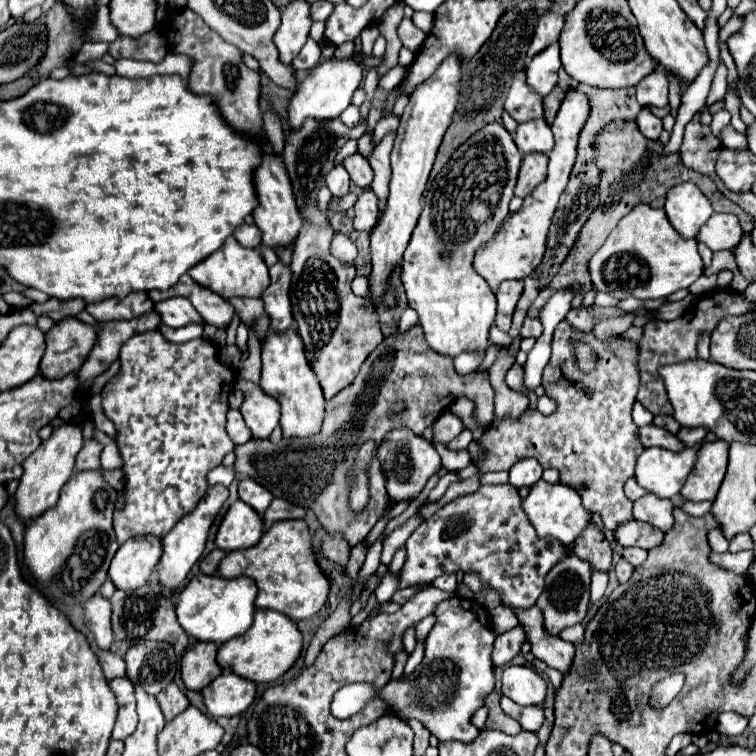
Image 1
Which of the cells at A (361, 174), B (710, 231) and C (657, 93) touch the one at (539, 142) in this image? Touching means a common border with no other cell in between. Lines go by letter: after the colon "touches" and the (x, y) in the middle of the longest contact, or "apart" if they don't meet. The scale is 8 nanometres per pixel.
A: apart
B: apart
C: apart

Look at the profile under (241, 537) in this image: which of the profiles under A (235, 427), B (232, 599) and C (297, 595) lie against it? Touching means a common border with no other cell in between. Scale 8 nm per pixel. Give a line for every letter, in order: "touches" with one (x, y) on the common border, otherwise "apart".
A: apart
B: apart
C: touches (248, 547)

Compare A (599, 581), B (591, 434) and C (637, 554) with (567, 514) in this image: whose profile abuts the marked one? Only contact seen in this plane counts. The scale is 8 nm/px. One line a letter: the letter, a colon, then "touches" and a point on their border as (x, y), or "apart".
A: apart
B: touches (578, 495)
C: apart

